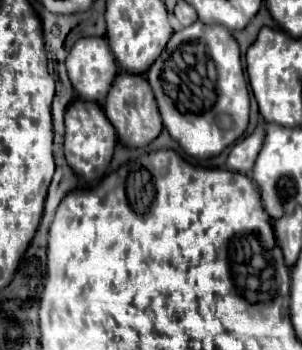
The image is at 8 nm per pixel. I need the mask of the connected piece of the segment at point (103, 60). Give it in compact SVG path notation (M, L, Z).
M103 37L79 39L67 55L67 73L79 99L105 105L105 93L117 75L117 63Z

